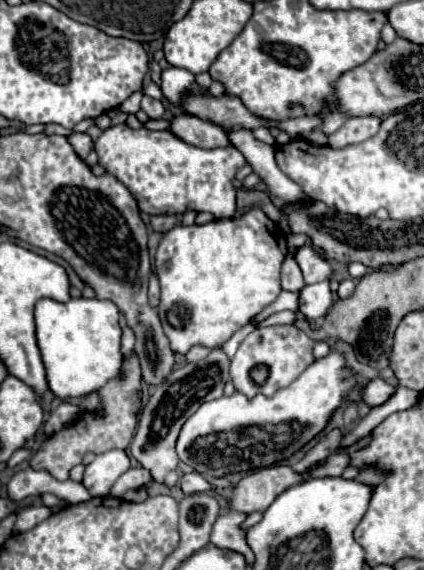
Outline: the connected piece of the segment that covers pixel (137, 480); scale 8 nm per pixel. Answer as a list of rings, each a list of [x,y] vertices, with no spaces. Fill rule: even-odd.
[[[130,468],[128,472],[124,472],[124,474],[114,482],[114,486],[112,486],[112,490],[110,490],[110,496],[122,498],[128,490],[140,488],[140,486],[144,486],[148,480],[150,480],[148,470],[144,470],[144,468]]]

